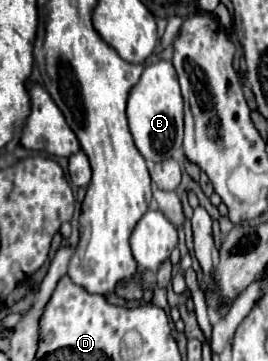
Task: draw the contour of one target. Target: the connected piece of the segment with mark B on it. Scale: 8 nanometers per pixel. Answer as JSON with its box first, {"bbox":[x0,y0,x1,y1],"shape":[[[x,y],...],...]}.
{"bbox":[127,60,183,162],"shape":[[[155,60],[145,66],[139,82],[129,90],[127,120],[133,142],[141,156],[151,162],[173,158],[183,142],[183,96],[171,62]]]}

